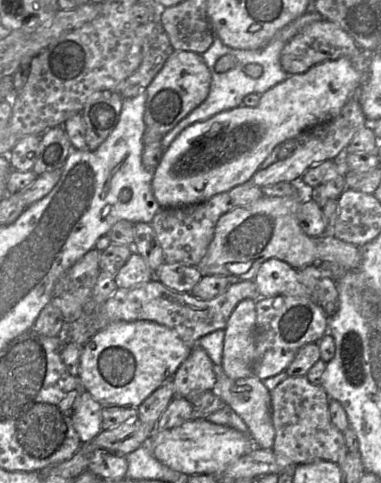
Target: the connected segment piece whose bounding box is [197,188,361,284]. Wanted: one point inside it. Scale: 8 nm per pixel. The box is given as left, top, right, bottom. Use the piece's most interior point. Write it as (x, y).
(245, 237)

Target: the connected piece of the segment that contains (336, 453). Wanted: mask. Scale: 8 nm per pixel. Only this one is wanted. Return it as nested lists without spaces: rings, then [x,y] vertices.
[[[287,376],[270,393],[275,430],[274,453],[285,456],[294,465],[326,460],[340,466],[348,449],[343,432],[331,422],[328,409],[330,398],[326,391],[320,385],[312,384],[306,376]]]

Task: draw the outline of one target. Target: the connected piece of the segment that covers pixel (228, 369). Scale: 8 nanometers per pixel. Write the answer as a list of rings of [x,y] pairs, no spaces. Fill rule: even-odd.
[[[256,300],[238,303],[224,329],[221,369],[232,379],[253,374],[255,358]]]

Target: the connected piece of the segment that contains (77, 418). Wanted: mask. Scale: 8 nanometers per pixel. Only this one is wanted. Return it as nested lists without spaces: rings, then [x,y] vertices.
[[[88,391],[75,400],[73,426],[82,443],[93,440],[102,431],[102,405]]]

